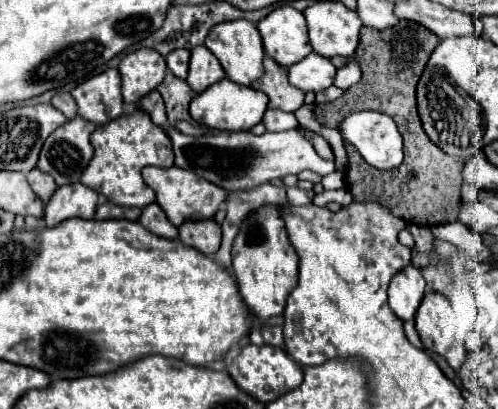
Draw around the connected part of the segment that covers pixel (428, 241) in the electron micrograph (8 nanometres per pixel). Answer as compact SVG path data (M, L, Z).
M408 225L408 231L412 233L418 251L428 251L428 249L432 249L432 241L434 241L434 237L432 237L430 229L416 227L416 225Z

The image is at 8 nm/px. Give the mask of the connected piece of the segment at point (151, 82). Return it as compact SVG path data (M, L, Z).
M138 49L120 61L118 71L122 77L124 103L134 105L162 83L166 75L166 59L154 49Z

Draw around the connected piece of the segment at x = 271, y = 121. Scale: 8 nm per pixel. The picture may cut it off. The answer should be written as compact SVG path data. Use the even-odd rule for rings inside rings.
M268 109L264 113L264 125L268 131L286 131L298 125L294 113L286 113L286 111L278 111L278 109Z

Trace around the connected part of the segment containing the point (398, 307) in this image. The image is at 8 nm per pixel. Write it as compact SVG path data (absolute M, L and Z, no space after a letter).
M416 265L404 267L390 281L388 303L390 303L392 311L402 321L414 317L414 313L416 313L422 297L424 297L424 291L426 291L424 287L426 287L426 281L424 281L424 277Z

